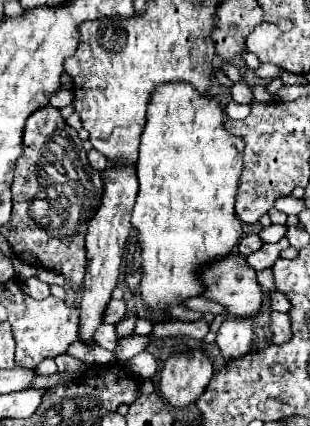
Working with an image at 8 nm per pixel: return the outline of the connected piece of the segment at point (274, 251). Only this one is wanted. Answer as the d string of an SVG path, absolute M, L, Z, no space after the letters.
M286 236L274 244L264 243L259 250L246 258L246 262L256 271L272 267L276 259L280 257L280 253L289 246Z

